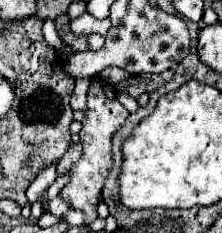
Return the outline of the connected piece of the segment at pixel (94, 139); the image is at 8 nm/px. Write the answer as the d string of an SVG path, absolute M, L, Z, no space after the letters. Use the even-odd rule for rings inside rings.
M96 76L88 90L88 108L84 112L82 130L80 130L80 142L84 146L84 152L82 152L80 160L70 168L72 182L66 188L62 188L62 192L60 192L60 196L66 202L70 202L74 208L96 210L96 206L100 202L98 196L100 196L102 186L112 168L112 136L126 122L128 116L130 116L130 112L118 102L114 86L108 80Z

